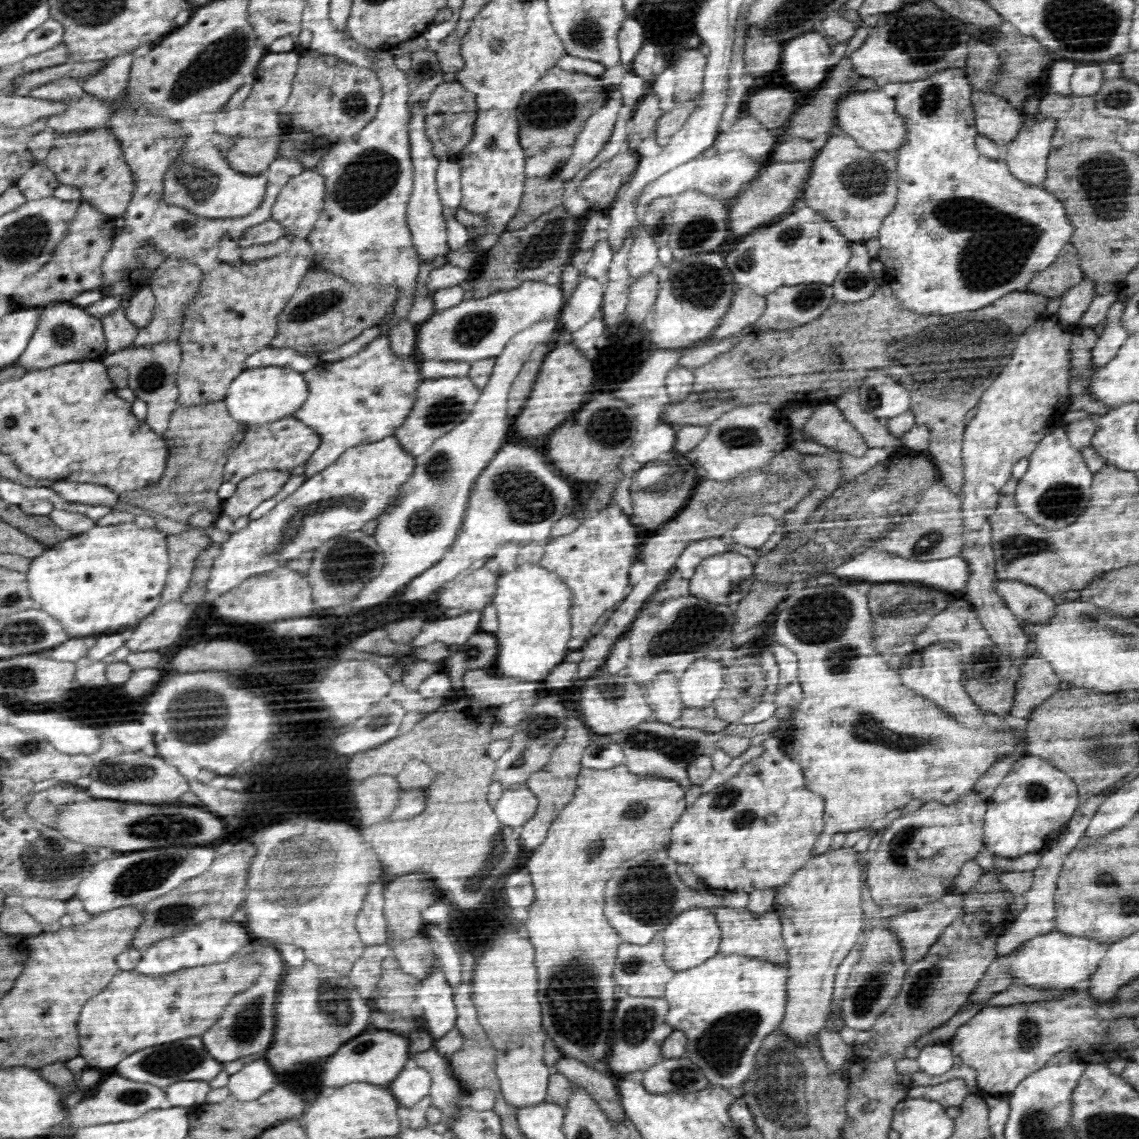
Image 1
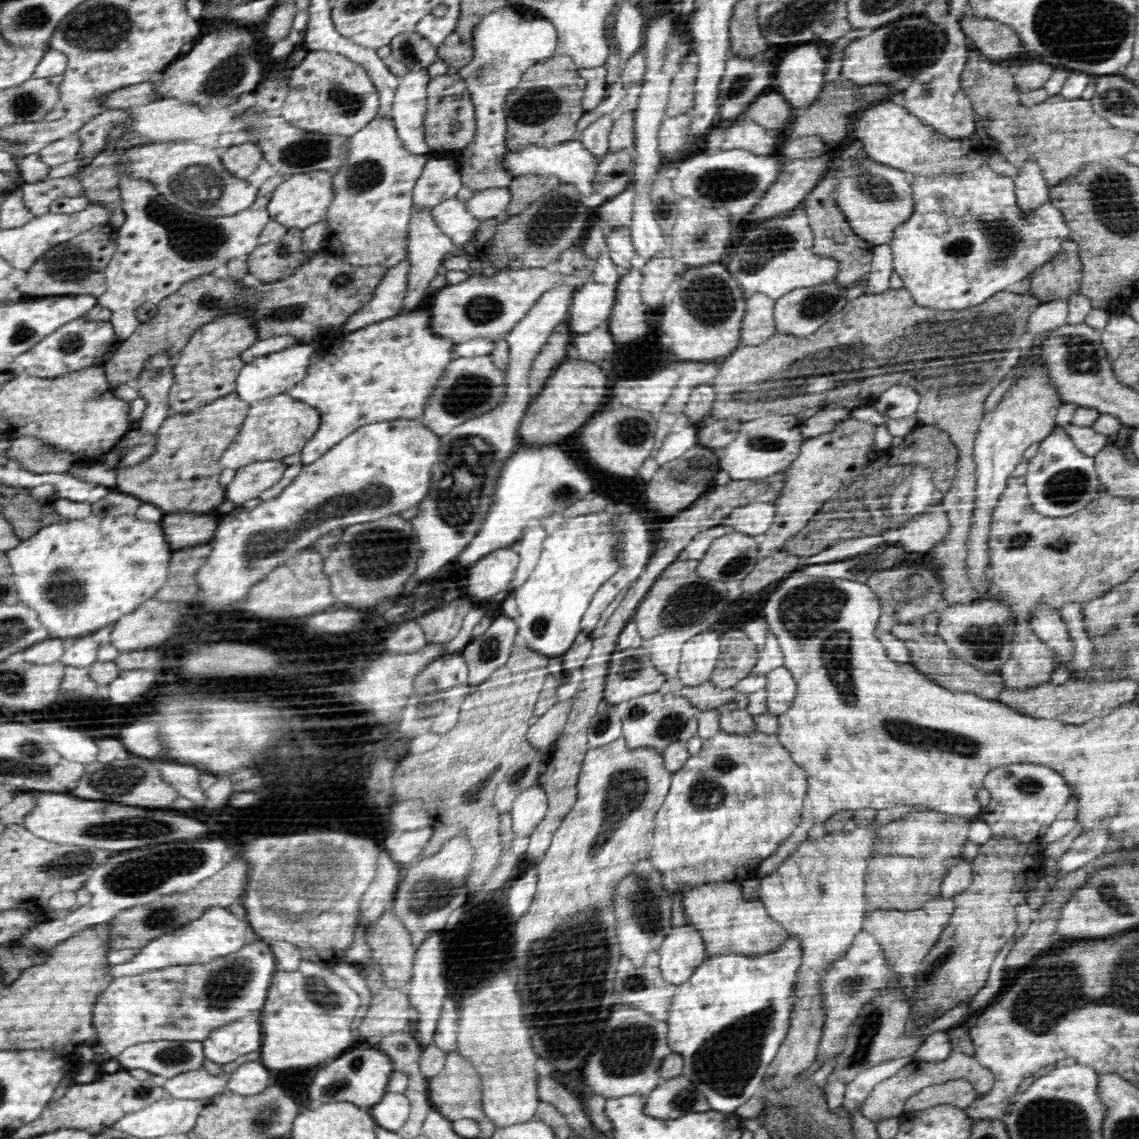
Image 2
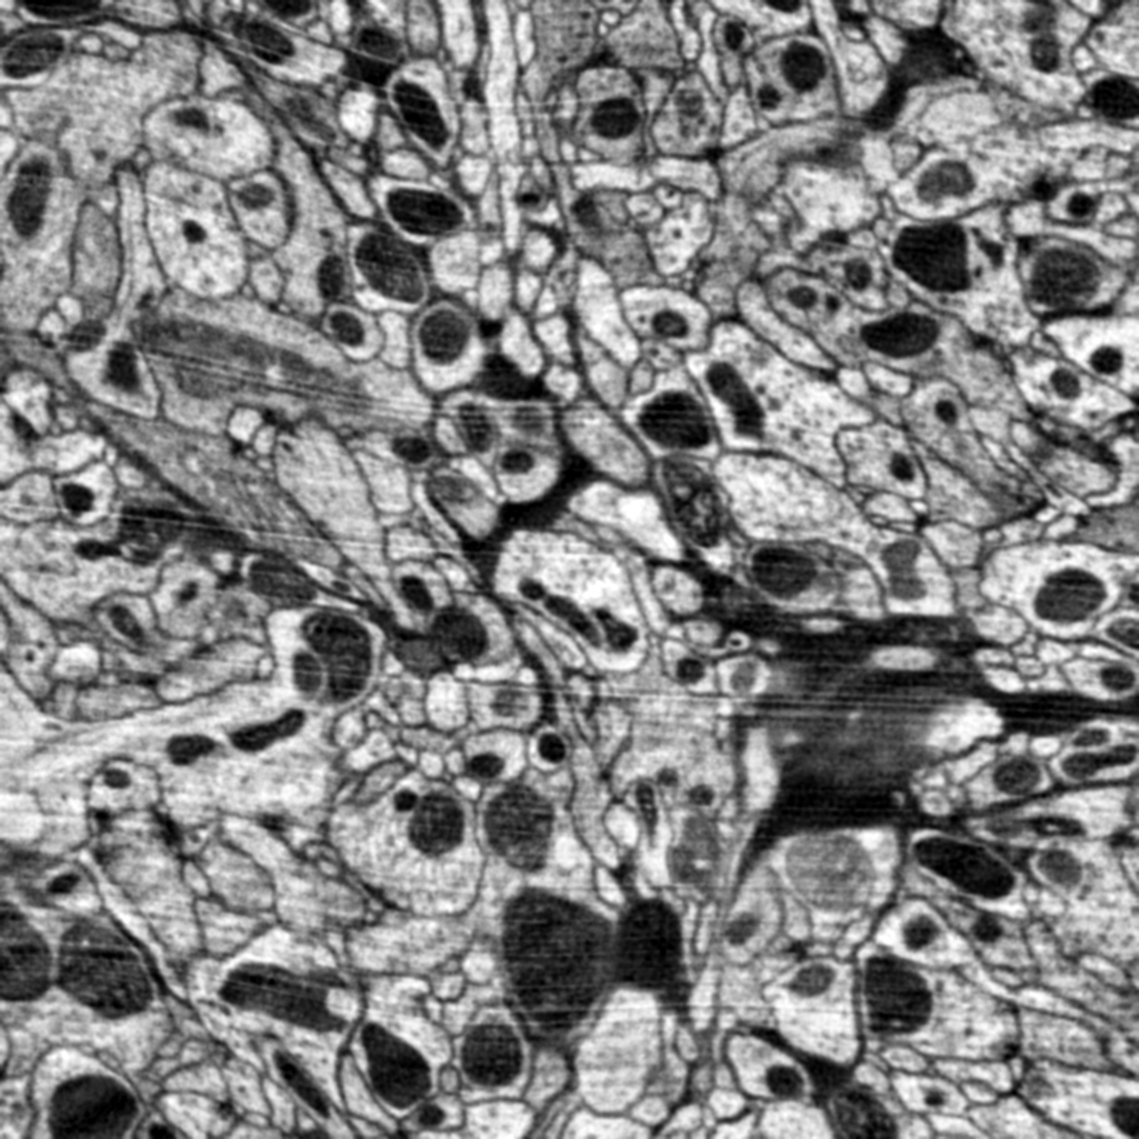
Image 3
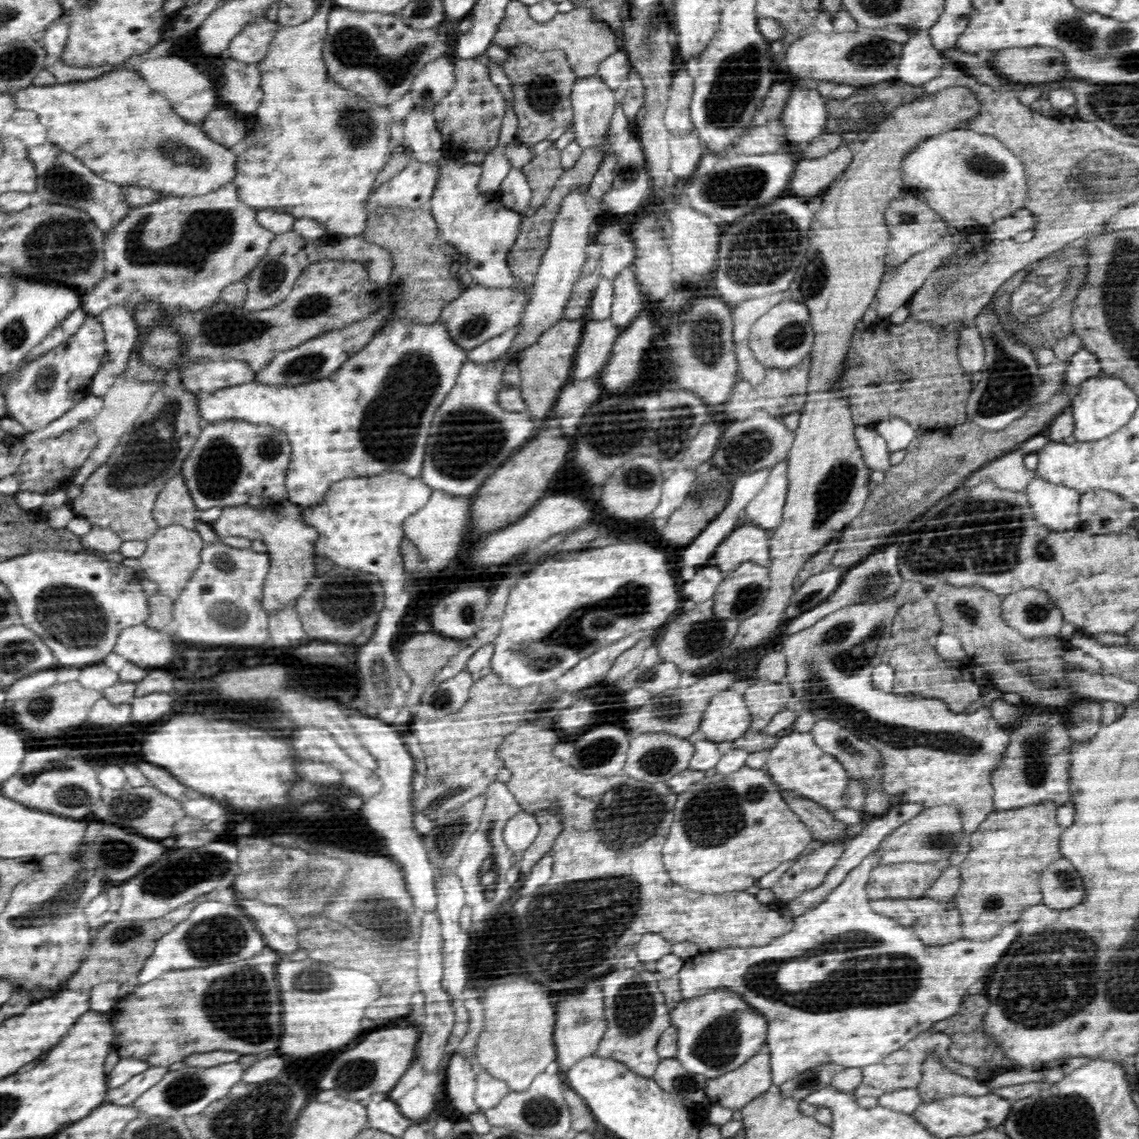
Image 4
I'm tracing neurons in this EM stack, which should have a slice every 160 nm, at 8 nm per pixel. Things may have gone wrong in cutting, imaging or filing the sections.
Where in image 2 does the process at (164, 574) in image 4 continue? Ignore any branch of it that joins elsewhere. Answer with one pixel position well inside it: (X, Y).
(183, 529)

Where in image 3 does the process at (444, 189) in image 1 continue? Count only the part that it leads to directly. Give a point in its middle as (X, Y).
(755, 310)

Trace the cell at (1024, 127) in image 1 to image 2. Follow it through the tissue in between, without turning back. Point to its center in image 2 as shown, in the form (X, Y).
(1029, 188)

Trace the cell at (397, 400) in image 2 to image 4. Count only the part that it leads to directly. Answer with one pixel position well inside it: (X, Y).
(373, 415)

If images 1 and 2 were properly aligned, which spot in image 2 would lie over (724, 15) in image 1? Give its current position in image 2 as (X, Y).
(717, 16)

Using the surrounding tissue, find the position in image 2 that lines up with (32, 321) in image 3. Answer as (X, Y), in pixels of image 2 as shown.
(1119, 331)

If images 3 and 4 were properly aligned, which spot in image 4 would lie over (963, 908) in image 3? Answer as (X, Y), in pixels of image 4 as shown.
(172, 917)

